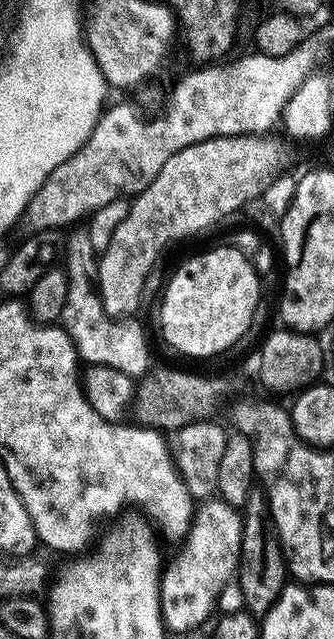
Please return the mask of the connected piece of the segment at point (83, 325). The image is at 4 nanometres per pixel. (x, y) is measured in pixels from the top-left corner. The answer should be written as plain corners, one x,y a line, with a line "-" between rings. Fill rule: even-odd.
78,226
69,233
66,240
67,301
64,302
60,326
72,338
78,351
79,361
87,365
112,366
120,374
131,378
141,378
150,371
150,344
146,332
138,318
119,318
110,316
104,310
102,295
98,292
98,257
100,253
92,248
89,230

